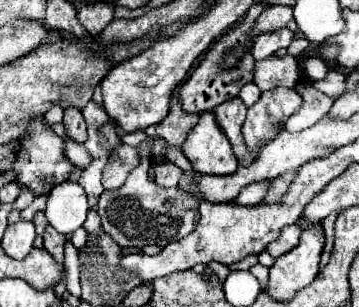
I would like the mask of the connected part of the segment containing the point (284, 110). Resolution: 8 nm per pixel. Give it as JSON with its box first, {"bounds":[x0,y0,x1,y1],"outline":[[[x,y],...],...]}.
{"bounds":[242,87,300,147],"outline":[[[274,87],[272,91],[262,91],[260,99],[248,107],[248,117],[242,127],[242,135],[248,147],[258,147],[262,141],[276,137],[276,125],[286,123],[286,119],[300,107],[300,95],[290,87]]]}

